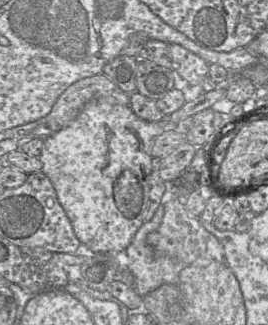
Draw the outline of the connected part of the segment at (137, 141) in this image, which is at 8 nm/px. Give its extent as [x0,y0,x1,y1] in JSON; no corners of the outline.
[39,84,226,253]

